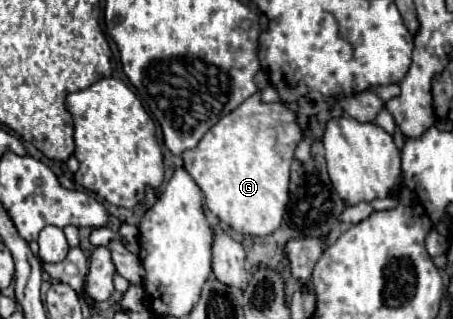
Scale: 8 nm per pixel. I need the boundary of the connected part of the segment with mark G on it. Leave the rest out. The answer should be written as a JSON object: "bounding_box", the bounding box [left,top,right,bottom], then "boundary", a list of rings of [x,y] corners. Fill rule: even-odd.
{"bounding_box":[182,92,302,236],"boundary":[[[260,92],[252,94],[244,104],[232,110],[228,116],[220,118],[196,148],[182,152],[182,162],[188,174],[204,192],[206,208],[226,222],[234,232],[248,236],[268,236],[272,234],[286,212],[288,204],[288,174],[294,160],[294,150],[302,142],[302,128],[298,116],[284,104],[266,104],[260,100]]]}

